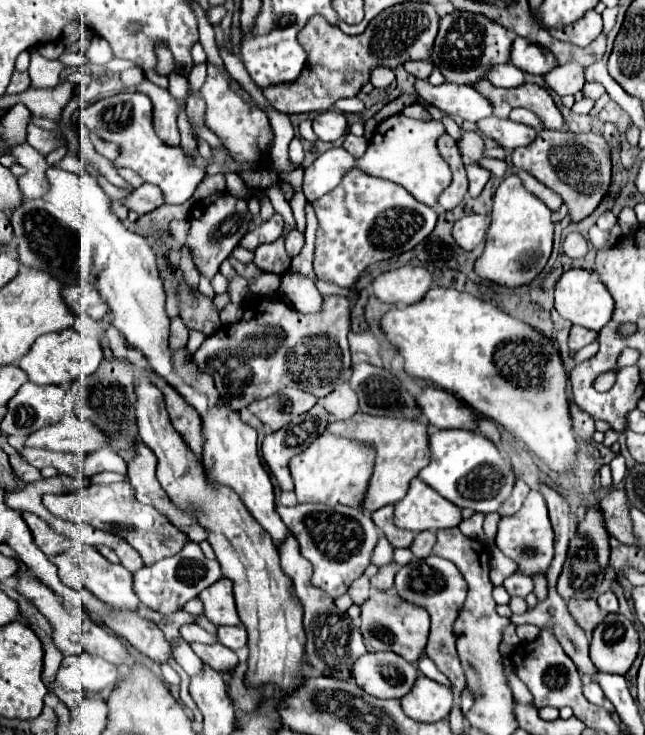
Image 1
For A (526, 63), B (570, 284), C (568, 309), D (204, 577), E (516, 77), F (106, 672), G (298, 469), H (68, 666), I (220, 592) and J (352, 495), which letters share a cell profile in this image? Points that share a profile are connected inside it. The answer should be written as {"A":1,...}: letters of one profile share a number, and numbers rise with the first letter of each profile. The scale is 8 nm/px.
{"A":1,"B":2,"C":2,"D":3,"E":4,"F":5,"G":6,"H":5,"I":7,"J":6}

